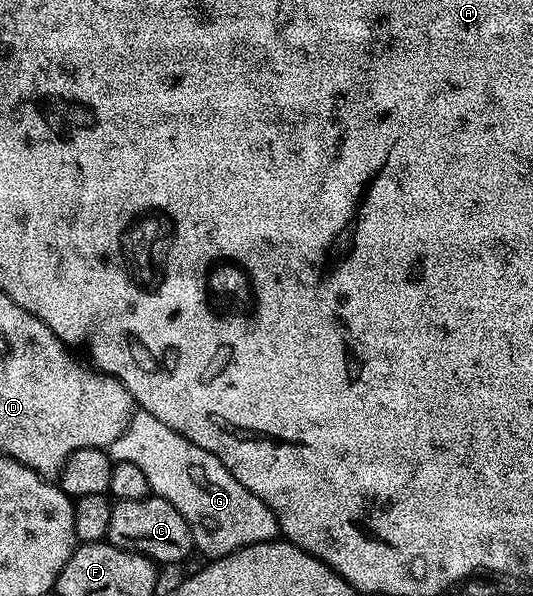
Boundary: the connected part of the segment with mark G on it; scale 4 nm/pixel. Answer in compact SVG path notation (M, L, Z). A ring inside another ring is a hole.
M133 411L126 430L114 438L106 451L113 461L134 462L146 474L149 489L186 518L195 551L205 552L205 557L225 556L281 535L280 523L266 501L246 490L214 454L194 446L182 434L170 430L166 422L158 422L154 414Z

